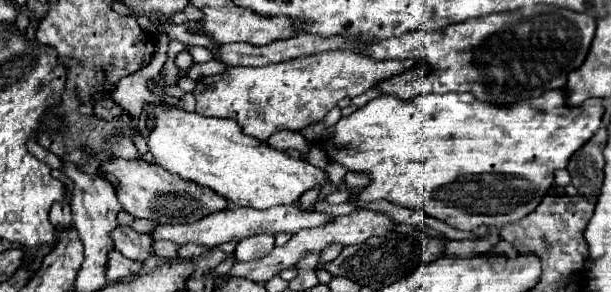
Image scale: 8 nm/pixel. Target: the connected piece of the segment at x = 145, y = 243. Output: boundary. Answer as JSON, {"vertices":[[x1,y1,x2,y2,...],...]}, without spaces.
{"vertices":[[117,226,111,232,111,238,113,238,115,248,123,256,127,256,131,260,143,262,147,256,151,256,151,244,153,244,153,240,151,240,149,234,139,234,133,228,129,228,129,226]]}

